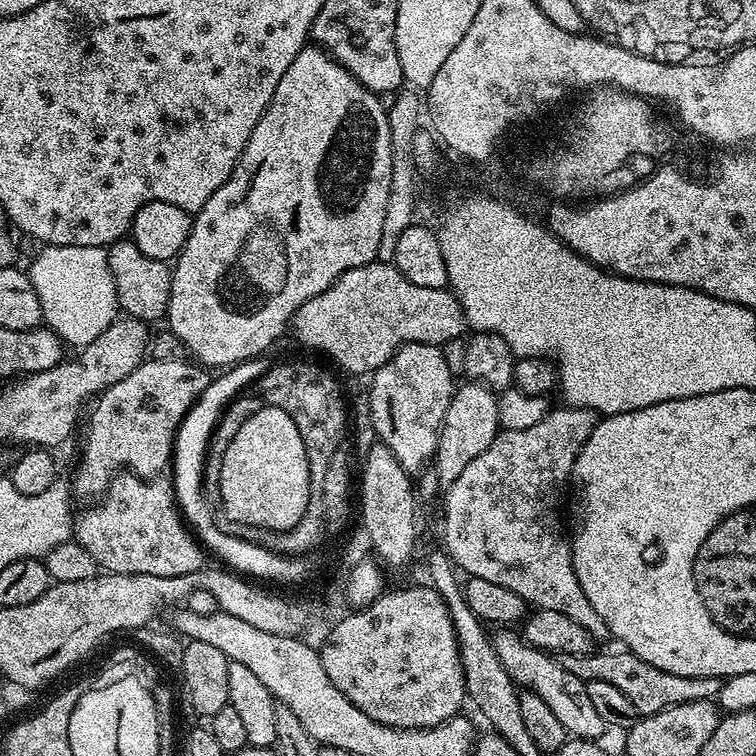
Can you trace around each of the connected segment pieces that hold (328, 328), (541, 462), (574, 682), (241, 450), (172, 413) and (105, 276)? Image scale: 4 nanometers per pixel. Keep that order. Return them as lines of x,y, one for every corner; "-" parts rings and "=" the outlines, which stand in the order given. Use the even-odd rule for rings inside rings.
375,260
342,273
326,291
308,299
293,316
292,330
306,347
326,354
346,371
372,374
405,344
440,346
459,339
465,333
466,321
460,300
451,289
422,287
406,279
393,263
=
553,407
544,415
542,422
534,422
534,426
528,427
527,430
510,430
509,432
500,430
490,442
490,446
486,446
486,450
482,450
482,454
478,454
478,458
474,458
474,462
470,462
470,466
466,466
466,470
462,470
462,474
458,474
458,478
450,481
447,485
448,493
444,496
444,545
442,548
461,573
486,578
490,582
498,582
498,586
506,586
506,590
514,590
514,594
521,596
533,609
558,610
558,614
566,614
566,618
574,618
574,622
578,622
592,637
600,641
609,639
610,633
606,622
602,622
602,617
598,615
598,610
594,610
594,606
590,606
590,598
586,598
582,585
578,583
578,574
574,574
572,545
566,535
565,521
564,524
560,521
560,512
556,509
560,504
559,488
563,484
565,487
569,483
574,462
578,458
586,438
590,438
590,434
596,428
598,416
588,408
563,407
=
500,630
491,637
494,650
497,652
498,661
505,667
506,674
509,675
513,683
521,689
533,692
542,697
546,706
550,706
550,711
558,717
558,722
573,737
581,740
601,739
600,735
606,732
604,719
594,710
594,705
590,703
590,694
586,694
586,683
578,679
570,670
566,670
560,665
559,659
555,655
543,652
532,644
528,644
515,631
=
257,407
254,418
248,419
242,430
234,434
234,442
226,446
226,454
222,458
219,503
224,504
223,515
236,524
247,524
253,530
269,528
279,534
291,533
306,514
306,486
310,482
310,474
305,471
306,462
306,446
302,446
302,434
298,434
294,418
290,418
290,414
281,408
=
148,358
133,372
126,374
122,382
114,382
114,386
105,388
91,405
93,408
88,416
88,433
84,436
84,453
76,464
76,477
71,477
71,491
75,495
77,492
80,496
99,497
103,495
113,476
125,470
145,478
159,477
163,473
160,471
167,464
169,467
173,459
176,431
195,401
207,390
209,383
209,369
191,359
153,360
=
44,246
32,260
27,274
38,294
43,323
51,328
65,345
83,346
94,342
106,326
117,319
118,305
114,278
110,274
108,253
94,246

